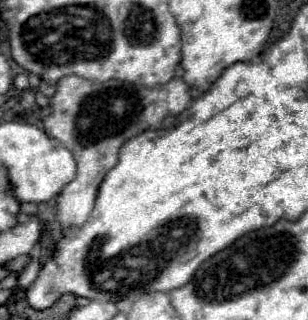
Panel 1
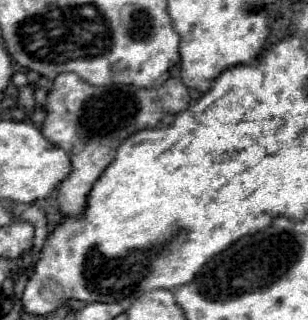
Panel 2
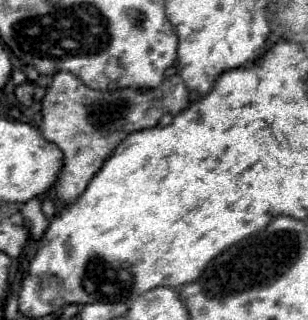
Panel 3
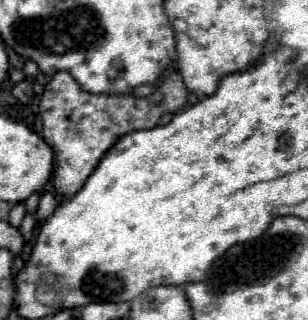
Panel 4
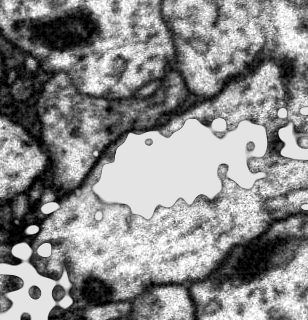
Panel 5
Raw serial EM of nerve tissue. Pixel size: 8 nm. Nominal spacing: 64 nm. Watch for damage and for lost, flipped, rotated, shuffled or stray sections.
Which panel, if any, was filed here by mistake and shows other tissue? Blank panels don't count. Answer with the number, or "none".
none

